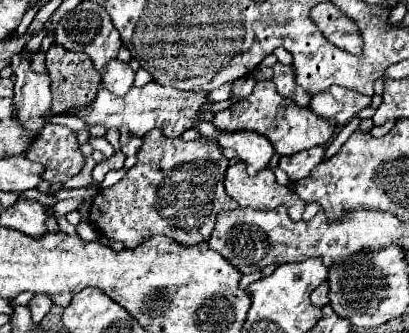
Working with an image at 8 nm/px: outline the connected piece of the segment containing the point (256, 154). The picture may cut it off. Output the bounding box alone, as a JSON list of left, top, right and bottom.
[196,121,276,175]

